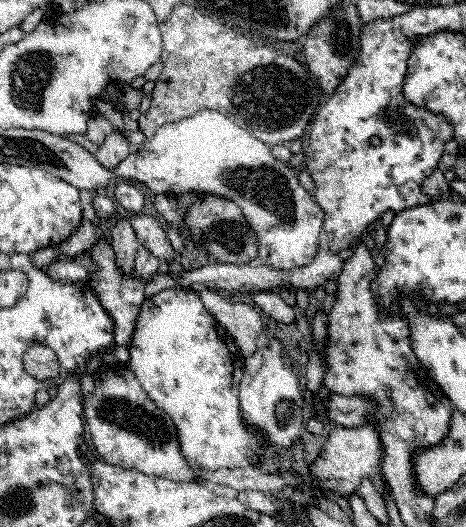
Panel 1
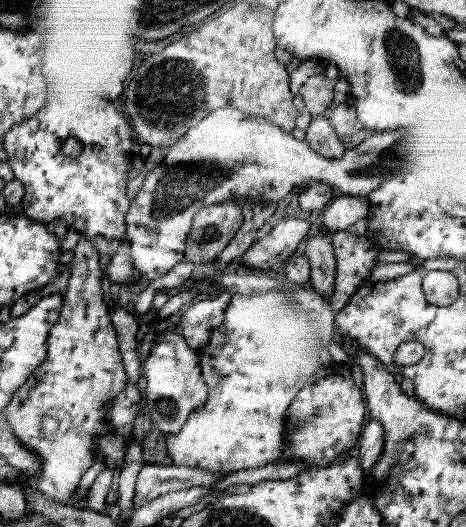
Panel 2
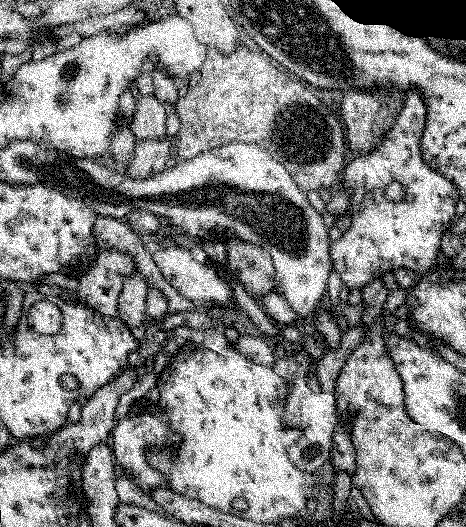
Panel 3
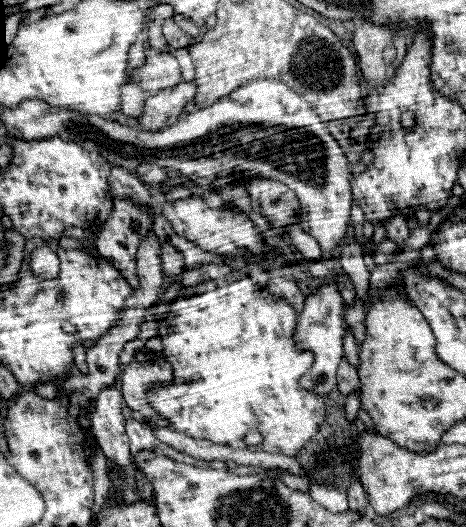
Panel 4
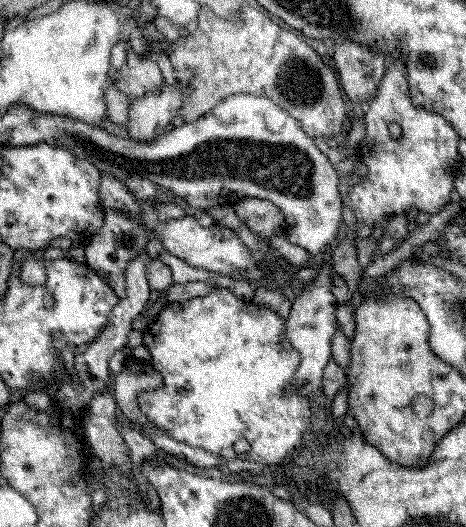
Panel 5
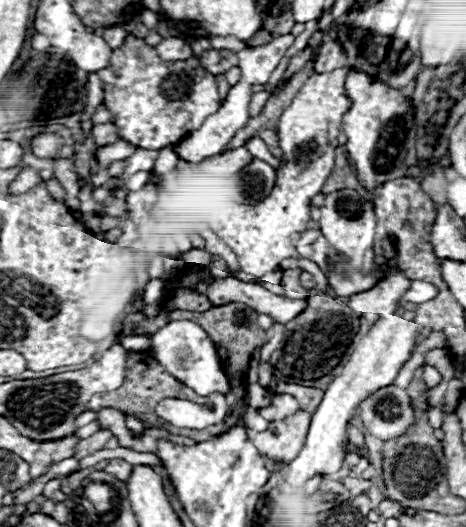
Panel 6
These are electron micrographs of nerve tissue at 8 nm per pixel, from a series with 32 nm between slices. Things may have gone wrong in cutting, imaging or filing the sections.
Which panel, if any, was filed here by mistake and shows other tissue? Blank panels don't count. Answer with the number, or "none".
6

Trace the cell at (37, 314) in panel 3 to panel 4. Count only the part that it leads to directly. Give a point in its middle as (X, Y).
(44, 265)

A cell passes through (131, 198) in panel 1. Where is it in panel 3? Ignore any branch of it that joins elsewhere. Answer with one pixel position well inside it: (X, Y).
(143, 222)

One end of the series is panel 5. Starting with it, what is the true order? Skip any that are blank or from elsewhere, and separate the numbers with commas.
5, 4, 3, 2, 1

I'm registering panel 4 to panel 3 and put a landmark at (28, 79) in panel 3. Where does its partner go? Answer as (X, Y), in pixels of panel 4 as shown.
(30, 40)

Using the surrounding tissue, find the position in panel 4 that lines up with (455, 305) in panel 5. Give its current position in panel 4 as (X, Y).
(459, 317)

